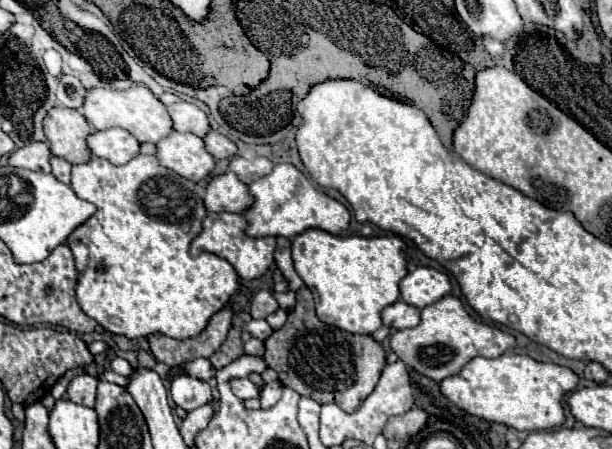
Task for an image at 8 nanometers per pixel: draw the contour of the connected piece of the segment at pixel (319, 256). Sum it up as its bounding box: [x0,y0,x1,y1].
[291,228,407,334]

